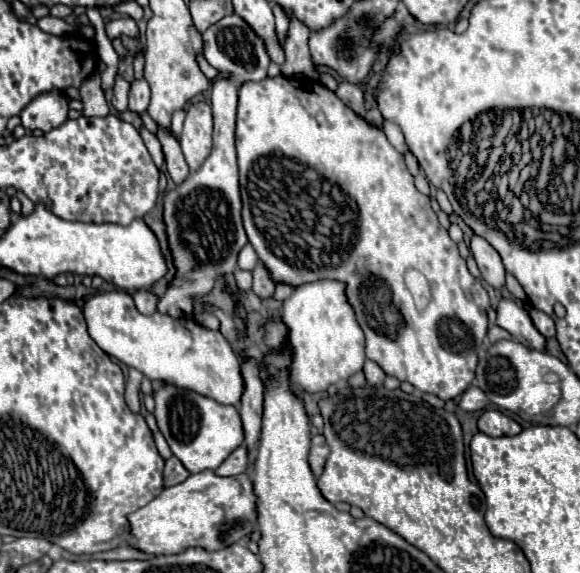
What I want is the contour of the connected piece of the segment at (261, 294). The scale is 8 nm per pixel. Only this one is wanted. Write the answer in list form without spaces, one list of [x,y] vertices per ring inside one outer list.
[[[258,264],[258,266],[252,270],[252,276],[254,276],[252,292],[254,292],[258,298],[262,298],[262,300],[270,298],[270,296],[274,294],[274,282],[268,278],[268,272],[264,270],[264,266]]]

